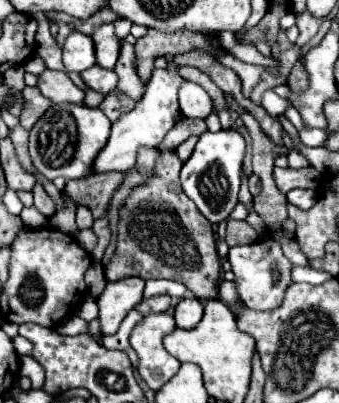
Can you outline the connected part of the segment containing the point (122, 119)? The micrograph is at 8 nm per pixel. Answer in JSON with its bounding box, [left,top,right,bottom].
[95,60,187,172]

